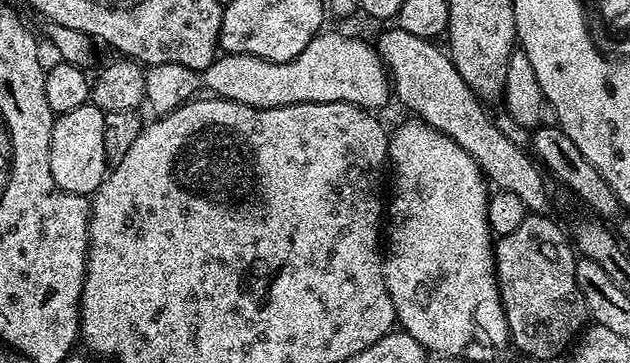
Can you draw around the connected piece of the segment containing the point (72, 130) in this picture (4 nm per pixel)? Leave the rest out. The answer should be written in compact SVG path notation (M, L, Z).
M88 102L77 106L77 110L56 115L49 154L53 182L57 182L61 190L90 197L109 171L105 148L105 114L97 105Z

